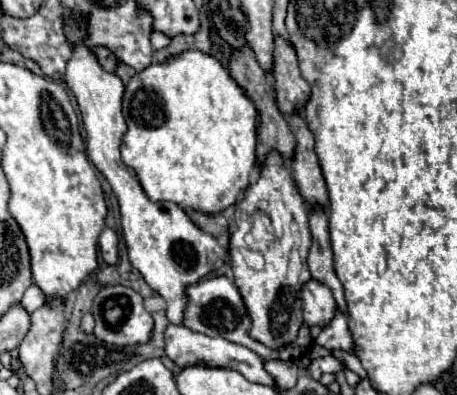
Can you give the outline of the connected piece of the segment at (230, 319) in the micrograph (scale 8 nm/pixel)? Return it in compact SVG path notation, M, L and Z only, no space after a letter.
M224 275L222 277L208 277L208 279L204 279L204 281L188 287L186 295L188 295L188 307L184 309L184 323L182 323L184 327L188 327L188 329L192 329L196 333L204 333L208 337L224 337L224 339L228 339L232 343L246 345L248 349L252 349L254 353L258 353L266 361L268 359L292 359L292 361L300 359L302 355L306 355L308 347L312 345L310 329L306 325L302 325L302 329L298 333L298 339L292 345L284 347L282 351L272 351L266 345L250 339L250 335L248 335L250 317L246 313L242 297L240 297L236 285L228 277L224 277Z

